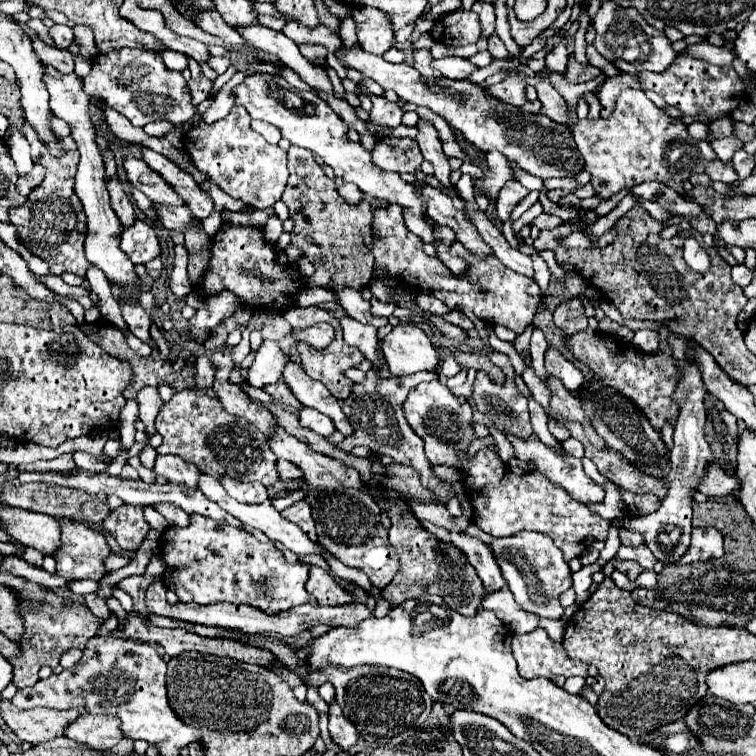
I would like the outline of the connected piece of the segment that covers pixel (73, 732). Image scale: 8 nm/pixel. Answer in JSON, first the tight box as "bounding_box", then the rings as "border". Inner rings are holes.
{"bounding_box":[65,715,123,751],"border":[[[79,715],[79,719],[65,729],[65,735],[99,751],[109,751],[123,739],[121,723],[117,723],[113,715]]]}

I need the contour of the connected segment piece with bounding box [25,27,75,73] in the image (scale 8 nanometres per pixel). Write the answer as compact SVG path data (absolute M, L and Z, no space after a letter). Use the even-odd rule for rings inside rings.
M25 27L25 33L33 39L33 49L35 49L37 57L43 63L55 67L61 73L73 73L73 65L75 63L73 63L73 55L71 55L69 49L57 49L57 47L51 47L51 45L43 43L29 27Z

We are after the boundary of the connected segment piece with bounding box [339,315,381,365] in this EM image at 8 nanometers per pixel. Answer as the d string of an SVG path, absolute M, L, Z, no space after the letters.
M343 315L339 319L339 325L343 329L343 337L349 345L355 345L361 349L361 353L365 355L365 359L373 361L373 365L379 363L381 355L377 353L377 329L373 325L365 325L355 321L353 317Z

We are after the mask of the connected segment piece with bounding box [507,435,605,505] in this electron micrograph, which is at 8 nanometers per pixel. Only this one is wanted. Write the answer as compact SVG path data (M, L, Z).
M507 435L507 439L513 443L515 453L517 453L517 459L521 459L521 461L533 461L533 463L537 465L537 471L539 471L541 475L545 475L551 483L563 487L563 489L569 493L569 497L573 497L577 503L591 505L591 503L601 503L601 501L603 501L603 497L605 497L603 487L597 485L597 483L593 483L593 481L585 475L583 465L581 465L579 459L575 459L575 457L571 457L571 455L559 455L559 453L555 453L553 449L545 447L537 437L531 437L529 441L521 441L521 439L513 437L513 435Z

